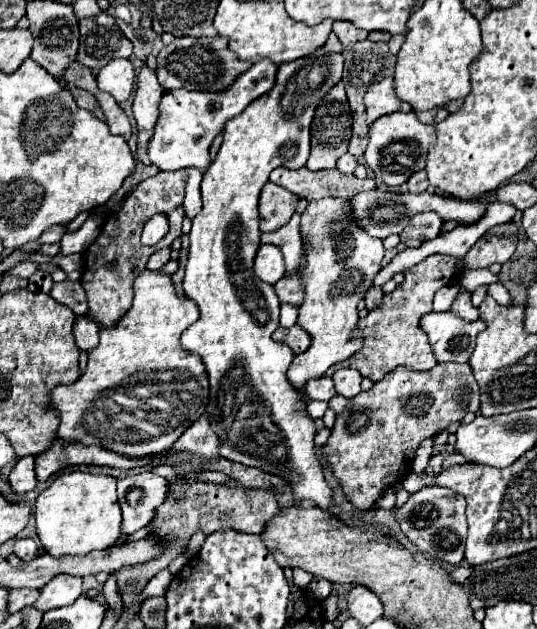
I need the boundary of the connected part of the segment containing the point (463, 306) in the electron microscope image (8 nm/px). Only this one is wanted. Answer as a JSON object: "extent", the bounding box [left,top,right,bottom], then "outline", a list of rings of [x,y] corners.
{"extent":[452,287,480,321],"outline":[[[460,287],[460,293],[458,293],[458,297],[454,299],[454,303],[452,303],[452,311],[454,311],[458,317],[466,319],[466,321],[476,321],[476,319],[480,317],[480,313],[478,313],[478,307],[472,305],[470,295],[472,295],[470,291],[466,291],[464,287]]]}

